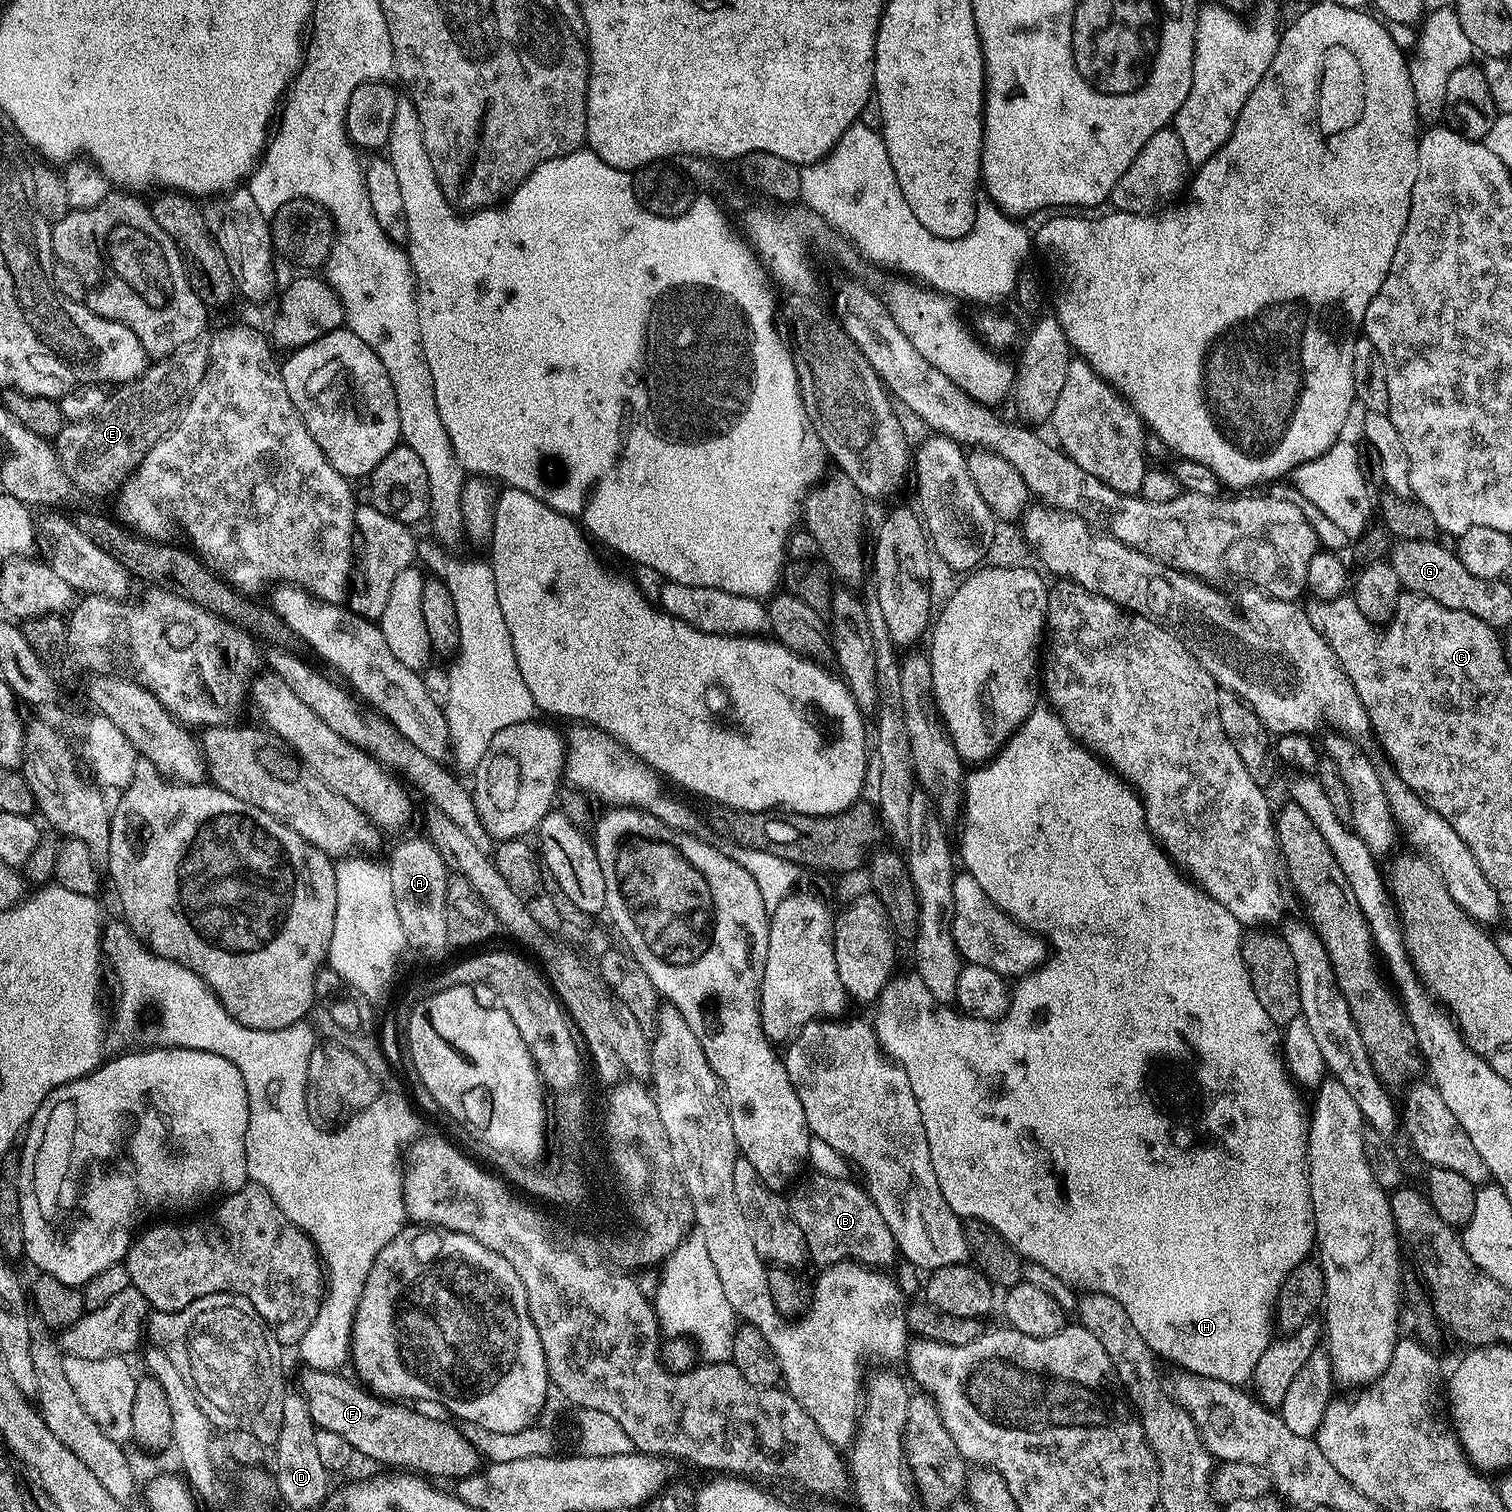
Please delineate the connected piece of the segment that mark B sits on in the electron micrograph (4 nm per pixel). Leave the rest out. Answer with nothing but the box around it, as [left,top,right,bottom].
[788,1173,899,1268]

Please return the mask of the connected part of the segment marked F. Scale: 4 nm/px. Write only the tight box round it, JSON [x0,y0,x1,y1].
[298,1366,477,1482]

